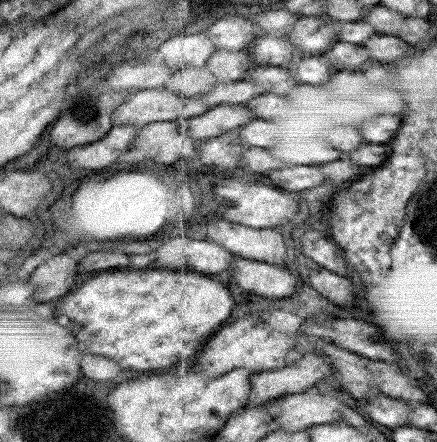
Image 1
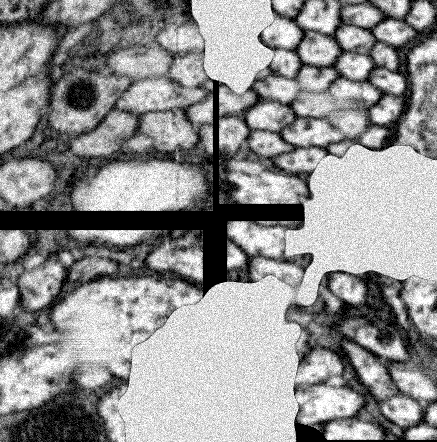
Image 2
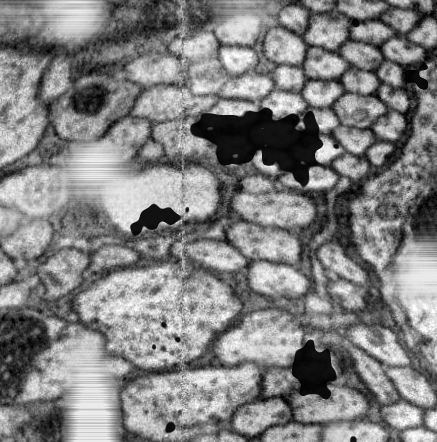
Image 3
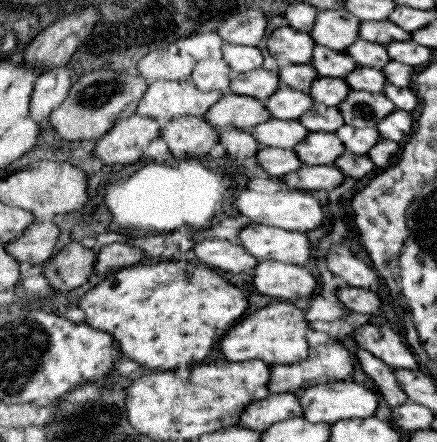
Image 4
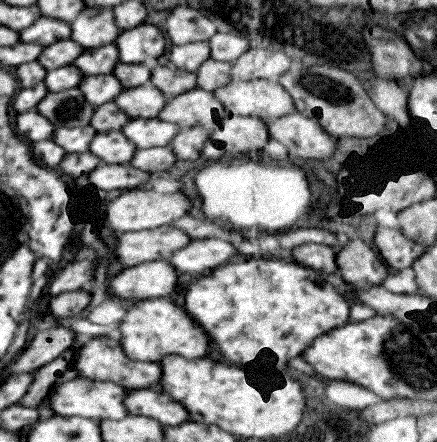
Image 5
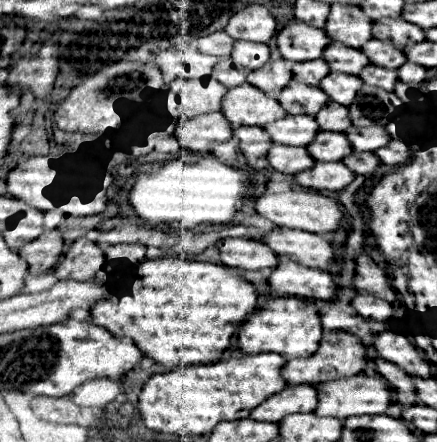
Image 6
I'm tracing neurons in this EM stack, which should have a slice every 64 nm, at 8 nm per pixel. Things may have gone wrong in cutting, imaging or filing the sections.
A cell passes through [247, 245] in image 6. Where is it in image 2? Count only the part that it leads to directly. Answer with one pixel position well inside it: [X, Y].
[196, 265]

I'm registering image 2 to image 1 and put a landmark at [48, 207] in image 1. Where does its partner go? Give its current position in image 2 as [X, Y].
[42, 197]

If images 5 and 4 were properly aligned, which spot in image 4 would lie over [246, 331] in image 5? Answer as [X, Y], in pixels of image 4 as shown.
[190, 331]

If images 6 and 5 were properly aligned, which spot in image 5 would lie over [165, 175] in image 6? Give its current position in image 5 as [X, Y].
[271, 175]

